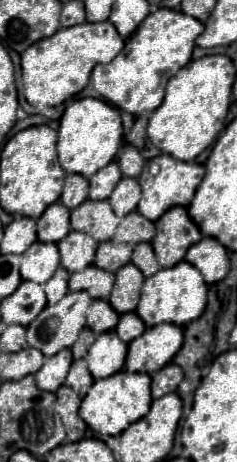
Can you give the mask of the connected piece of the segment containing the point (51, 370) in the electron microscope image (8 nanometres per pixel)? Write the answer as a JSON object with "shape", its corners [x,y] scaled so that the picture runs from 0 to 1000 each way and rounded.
{"shape":[[[266,755],[241,768],[198,773],[181,794],[148,807],[156,838],[181,846],[241,846],[266,833],[300,786],[308,786],[308,773],[291,755]]]}

